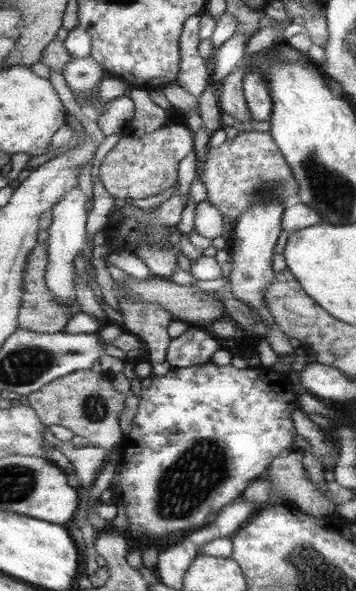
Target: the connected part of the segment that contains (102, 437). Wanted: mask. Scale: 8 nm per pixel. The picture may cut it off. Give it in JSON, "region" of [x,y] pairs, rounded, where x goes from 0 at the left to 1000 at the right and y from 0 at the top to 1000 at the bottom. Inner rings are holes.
{"region":[[[216,626],[205,633],[160,640],[79,672],[79,684],[104,695],[121,717],[169,717],[211,731],[216,738],[247,743],[250,751],[272,758],[320,758],[346,748],[334,726],[331,704],[346,694],[351,668],[317,660],[306,635],[250,626]]]}

